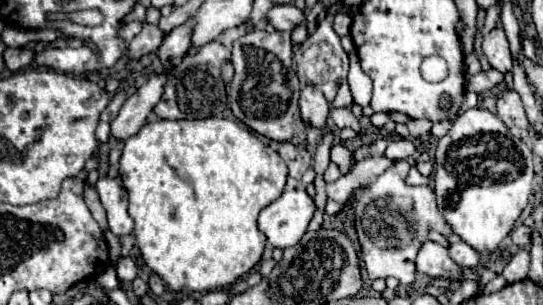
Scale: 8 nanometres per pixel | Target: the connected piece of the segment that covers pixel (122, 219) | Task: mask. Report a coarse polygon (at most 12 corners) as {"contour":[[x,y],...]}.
{"contour":[[111,177],[95,183],[109,231],[133,233],[127,191]]}

